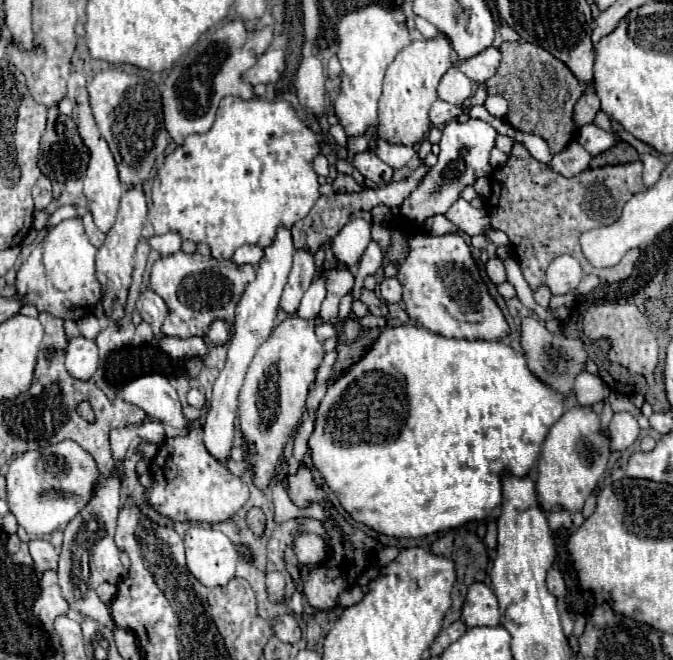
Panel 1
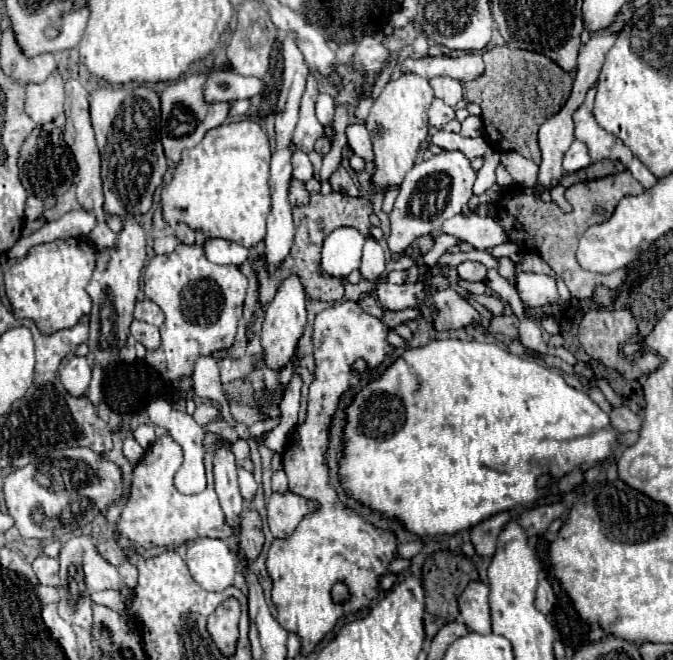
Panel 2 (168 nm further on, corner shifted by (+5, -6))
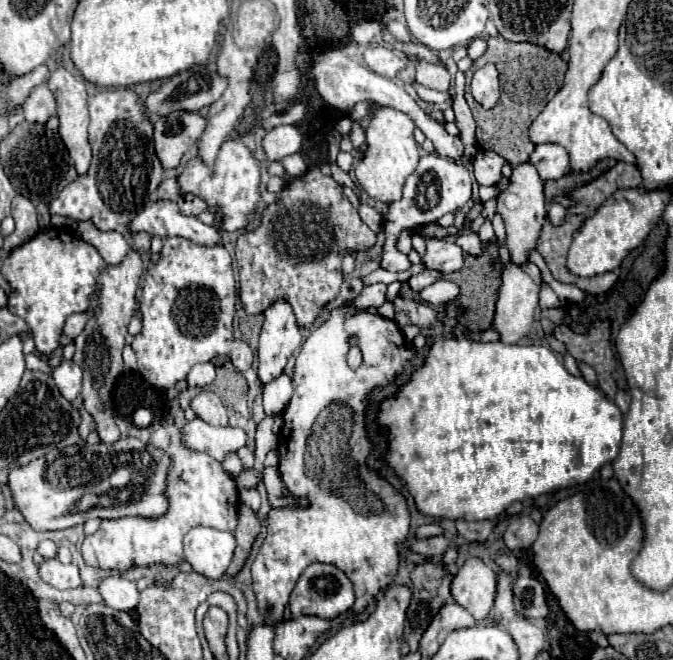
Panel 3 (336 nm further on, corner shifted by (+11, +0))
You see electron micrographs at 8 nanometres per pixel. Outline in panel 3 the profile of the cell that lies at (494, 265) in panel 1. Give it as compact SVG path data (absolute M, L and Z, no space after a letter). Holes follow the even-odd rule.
M427 236L425 238L425 254L421 256L421 264L427 270L439 272L455 272L463 264L463 250L453 244L451 240L437 240Z

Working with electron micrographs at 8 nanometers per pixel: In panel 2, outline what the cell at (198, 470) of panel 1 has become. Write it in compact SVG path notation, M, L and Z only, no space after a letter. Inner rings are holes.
M207 432L205 434L205 470L207 470L207 488L199 494L185 496L177 492L173 486L173 474L179 470L183 462L181 446L165 434L163 438L155 440L155 444L145 452L143 460L133 470L131 480L131 496L127 506L121 512L117 530L129 538L131 542L141 542L143 546L179 546L187 540L195 538L229 538L231 528L225 524L223 510L219 506L219 498L213 490L213 474L211 474L211 458L213 448L219 440L219 434Z

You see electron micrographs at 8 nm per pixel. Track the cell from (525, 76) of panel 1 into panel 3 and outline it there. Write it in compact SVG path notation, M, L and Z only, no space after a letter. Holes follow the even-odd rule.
M503 36L489 38L487 52L479 60L475 60L473 66L465 72L465 100L477 122L477 146L481 150L497 152L513 166L523 164L535 148L533 142L529 140L529 124L537 118L537 114L545 108L545 104L557 94L557 90L563 84L565 70L567 70L567 64L561 60L561 56L555 52L549 52L547 48L541 48L529 42L515 44L515 42L505 40ZM485 62L495 62L501 74L501 100L491 110L481 108L473 100L470 90L473 72L481 68Z

